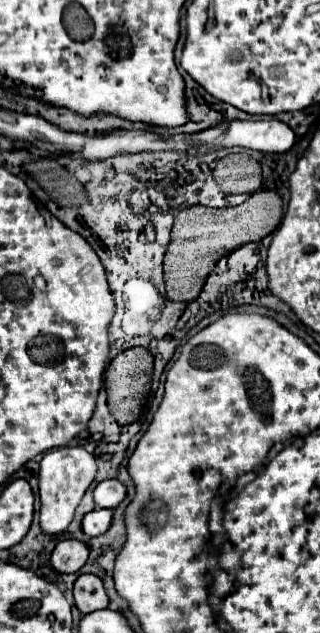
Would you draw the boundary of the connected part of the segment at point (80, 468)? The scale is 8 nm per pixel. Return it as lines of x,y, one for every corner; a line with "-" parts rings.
58,448
58,452
48,452
40,462
40,528
44,534
60,534
68,528
72,522
74,510
80,504
86,488
92,484
96,476
96,460
92,454
88,454
84,448

